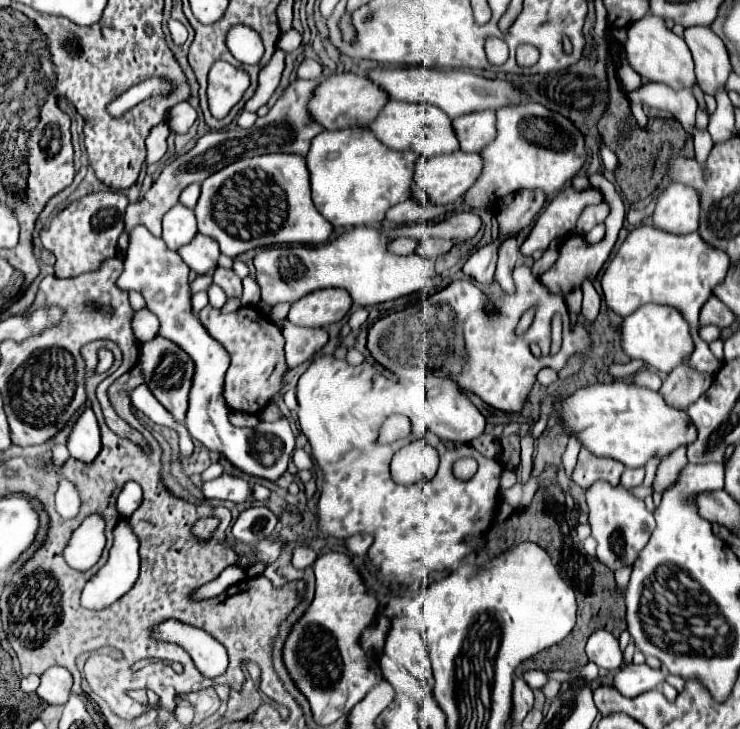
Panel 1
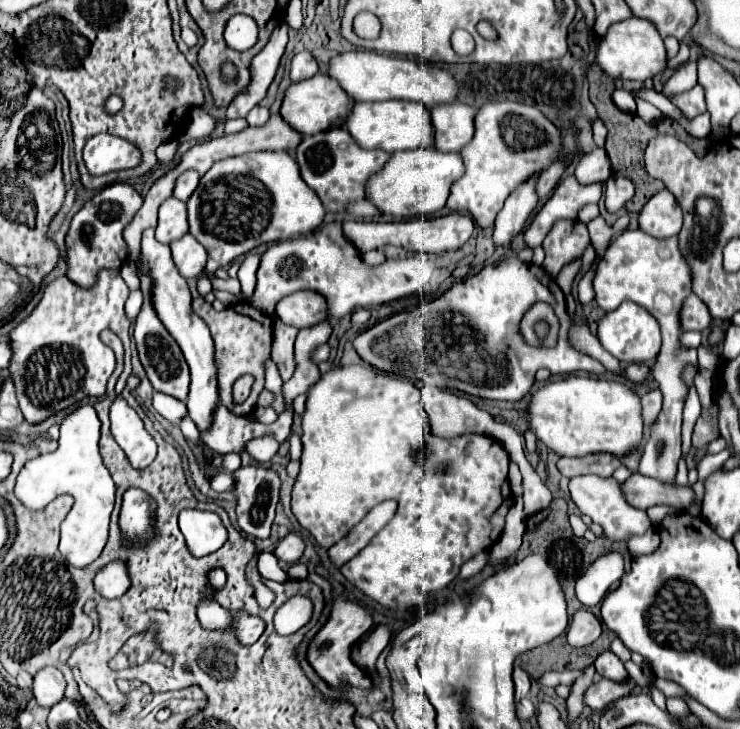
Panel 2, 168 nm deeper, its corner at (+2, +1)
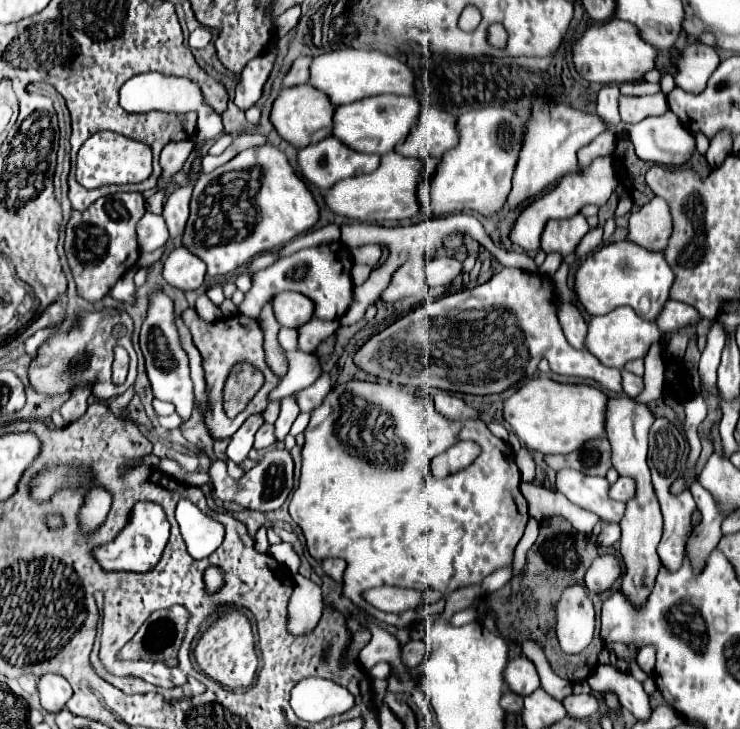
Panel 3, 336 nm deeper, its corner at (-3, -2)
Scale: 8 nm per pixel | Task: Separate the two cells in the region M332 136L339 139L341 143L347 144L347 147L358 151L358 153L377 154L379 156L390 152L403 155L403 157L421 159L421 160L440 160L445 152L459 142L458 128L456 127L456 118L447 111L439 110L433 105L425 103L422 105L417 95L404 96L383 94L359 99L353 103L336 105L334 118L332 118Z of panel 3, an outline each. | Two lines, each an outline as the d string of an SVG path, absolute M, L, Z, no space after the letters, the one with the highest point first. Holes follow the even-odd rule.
M383 94L359 99L353 103L336 105L332 118L332 136L358 153L377 154L379 156L394 152L406 139L415 126L422 101L417 95L404 96Z
M425 103L411 133L395 147L394 153L414 159L440 160L457 142L459 134L454 115Z

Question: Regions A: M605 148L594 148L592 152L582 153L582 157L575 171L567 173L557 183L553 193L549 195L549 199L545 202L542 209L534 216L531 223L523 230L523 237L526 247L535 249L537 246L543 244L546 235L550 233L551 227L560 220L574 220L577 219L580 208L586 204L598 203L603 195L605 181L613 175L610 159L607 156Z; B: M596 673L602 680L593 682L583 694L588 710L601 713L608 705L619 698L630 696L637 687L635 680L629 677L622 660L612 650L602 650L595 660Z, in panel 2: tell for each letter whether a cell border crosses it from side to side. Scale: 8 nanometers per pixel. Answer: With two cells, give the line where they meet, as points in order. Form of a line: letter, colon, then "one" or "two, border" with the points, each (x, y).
A: two, border (572, 173), (583, 184), (591, 182), (601, 182), (603, 184)
B: two, border (628, 677), (619, 682), (614, 679), (603, 678)

